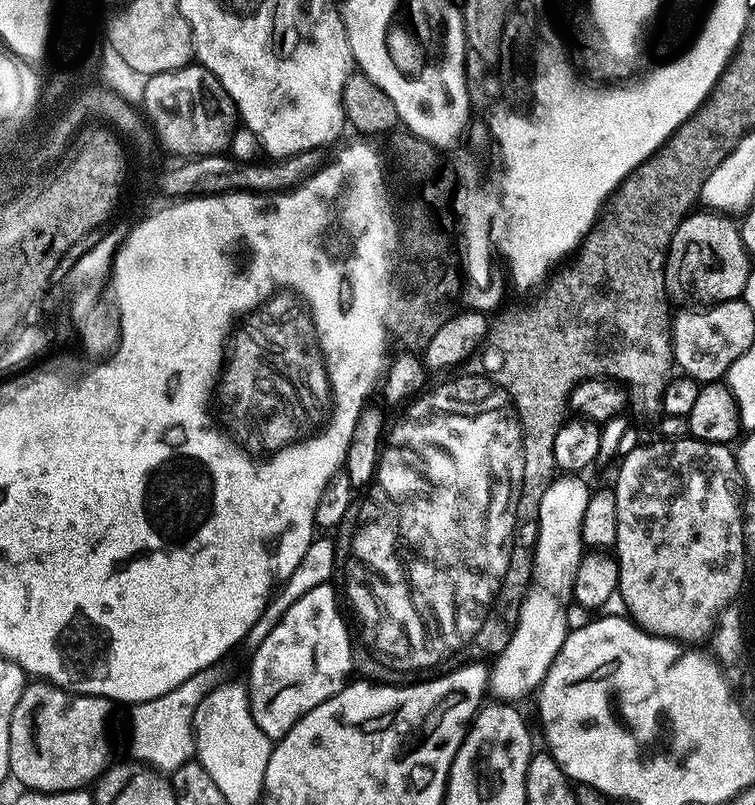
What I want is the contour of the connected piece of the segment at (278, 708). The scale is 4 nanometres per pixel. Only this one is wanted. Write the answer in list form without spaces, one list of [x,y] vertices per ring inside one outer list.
[[[324,583],[306,591],[282,614],[274,630],[266,634],[266,640],[250,656],[248,705],[258,730],[273,742],[281,740],[314,706],[343,690],[349,679],[354,640],[336,605],[337,589],[335,592],[332,587],[331,583]]]

